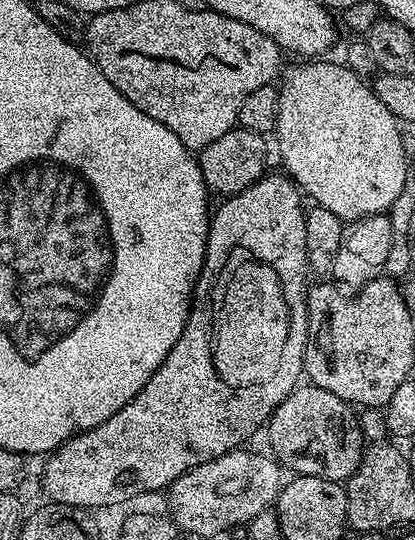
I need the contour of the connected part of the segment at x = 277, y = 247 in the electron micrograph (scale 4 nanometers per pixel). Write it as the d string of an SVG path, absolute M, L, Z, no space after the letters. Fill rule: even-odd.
M285 174L279 176L263 175L261 180L255 182L251 188L245 188L243 192L235 196L223 199L222 205L213 209L210 218L210 233L206 243L206 253L202 263L202 273L198 276L198 285L194 287L194 294L190 301L190 317L186 319L184 330L172 346L168 358L152 374L152 378L112 418L100 422L100 426L90 428L87 432L73 436L72 439L64 441L53 452L49 453L46 469L42 472L42 488L47 492L49 499L56 503L73 502L75 504L96 504L106 502L107 498L122 499L123 494L140 495L145 492L162 492L169 489L174 480L180 478L193 467L201 463L211 462L212 459L220 458L234 449L241 449L246 439L265 425L270 416L288 398L288 394L299 387L300 379L304 372L306 362L306 339L308 338L308 310L306 309L306 298L308 295L308 265L306 263L306 239L304 238L304 222L306 221L307 209L302 208L303 193L297 184Z

